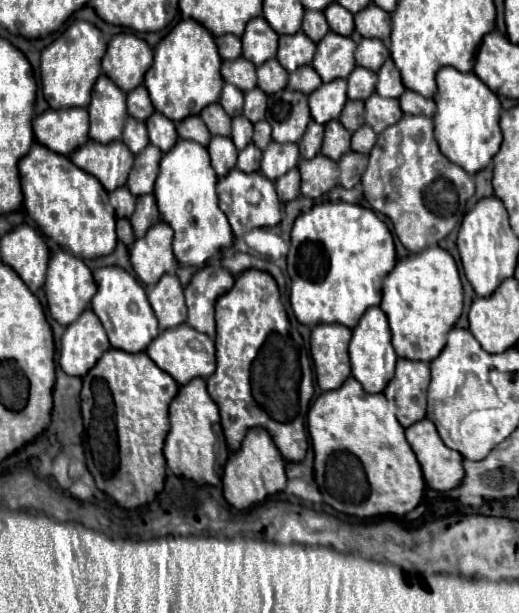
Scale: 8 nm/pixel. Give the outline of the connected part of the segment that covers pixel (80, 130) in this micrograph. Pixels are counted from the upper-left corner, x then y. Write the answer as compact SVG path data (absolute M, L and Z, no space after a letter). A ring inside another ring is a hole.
M82 107L48 109L34 119L36 141L60 155L70 155L88 141L88 111Z

